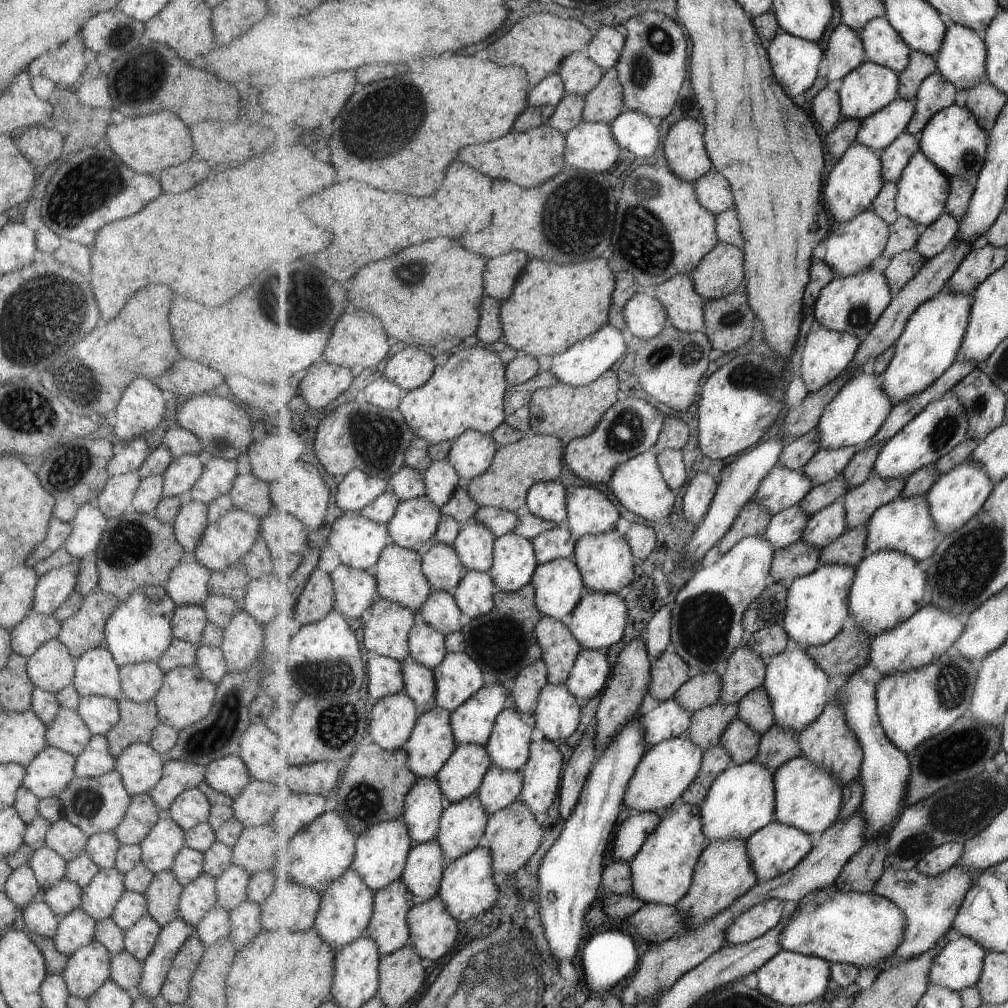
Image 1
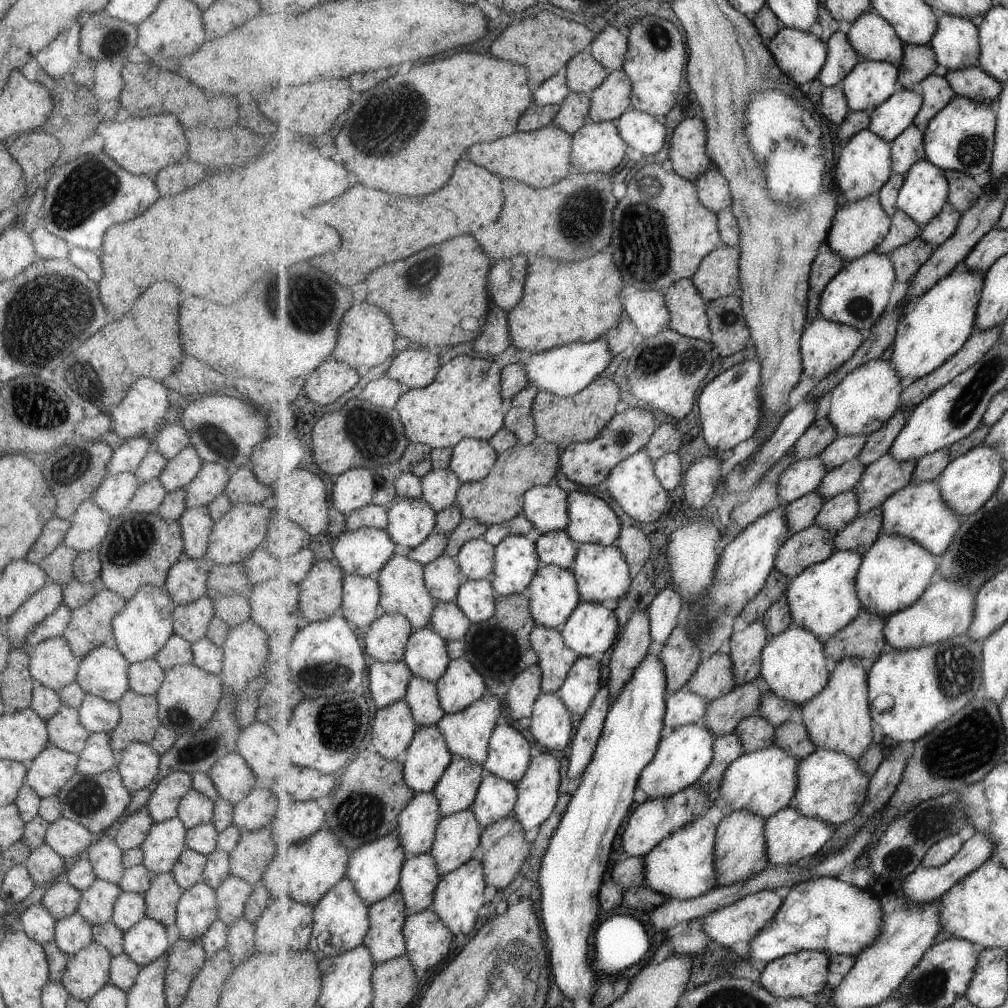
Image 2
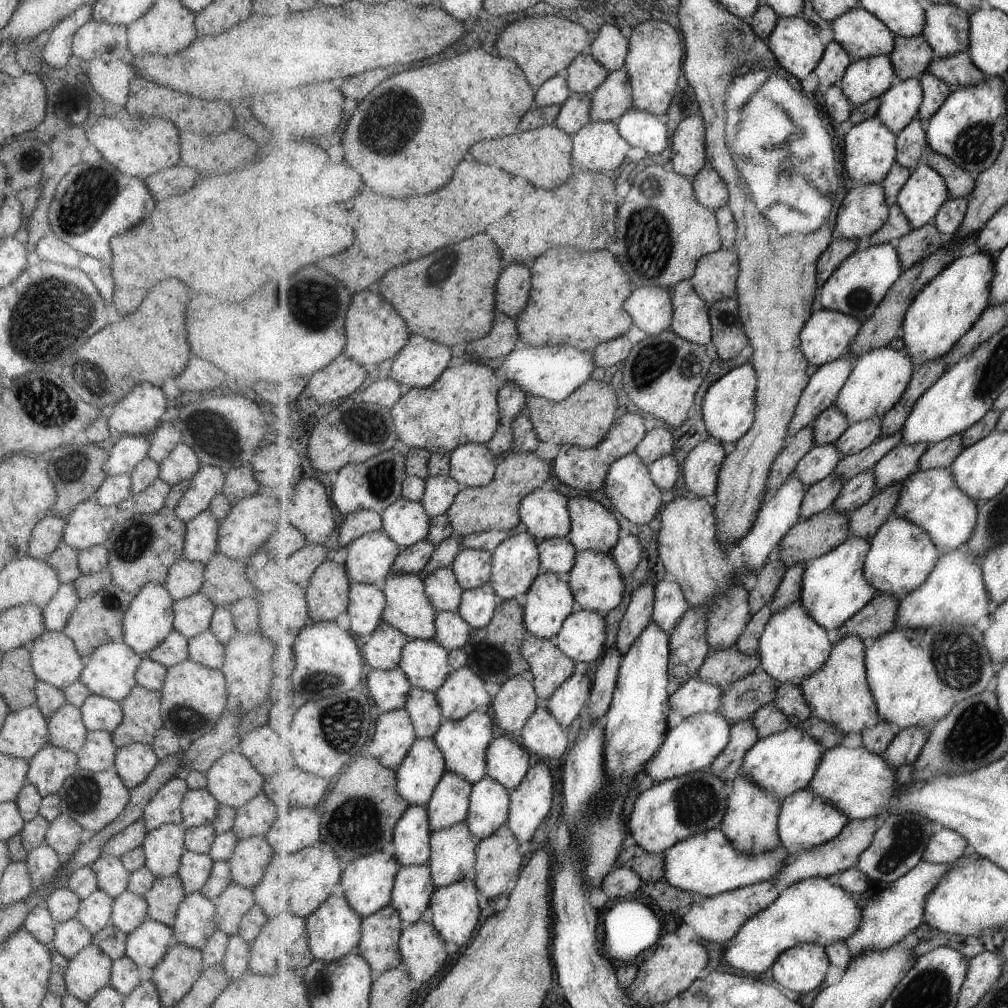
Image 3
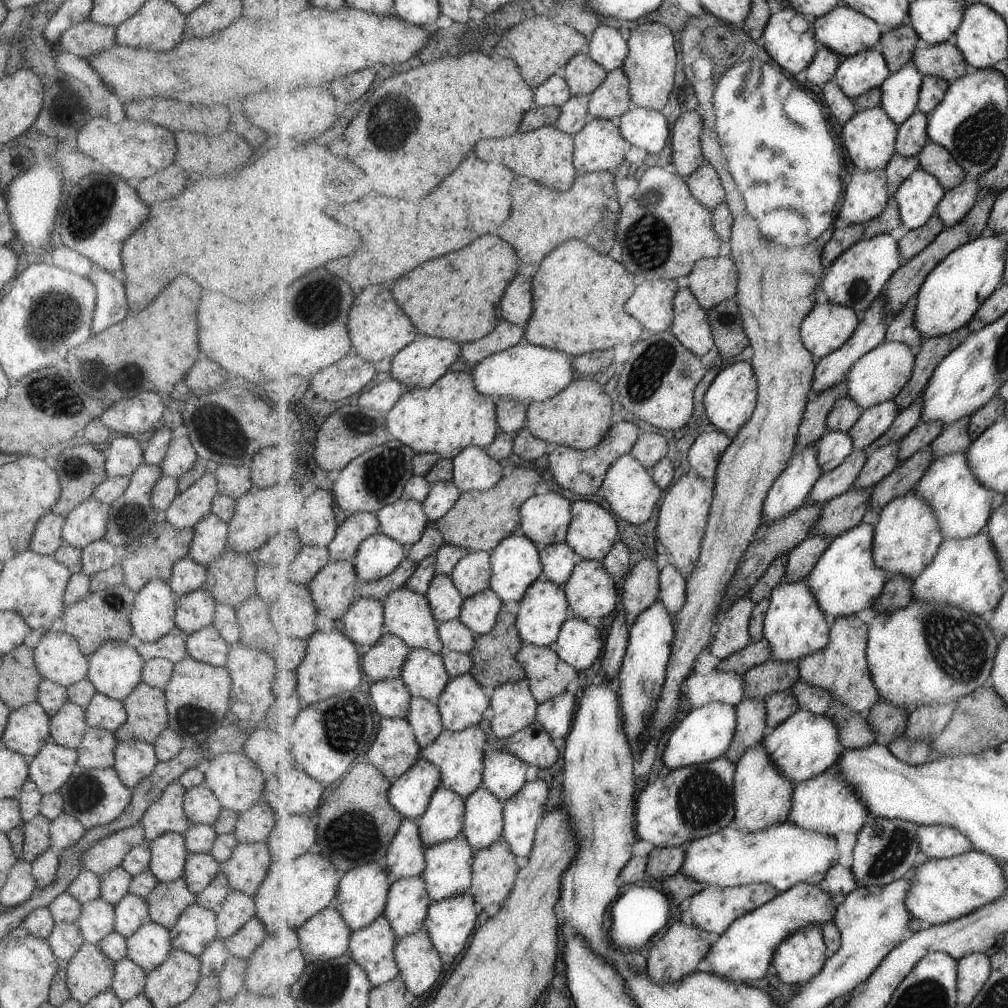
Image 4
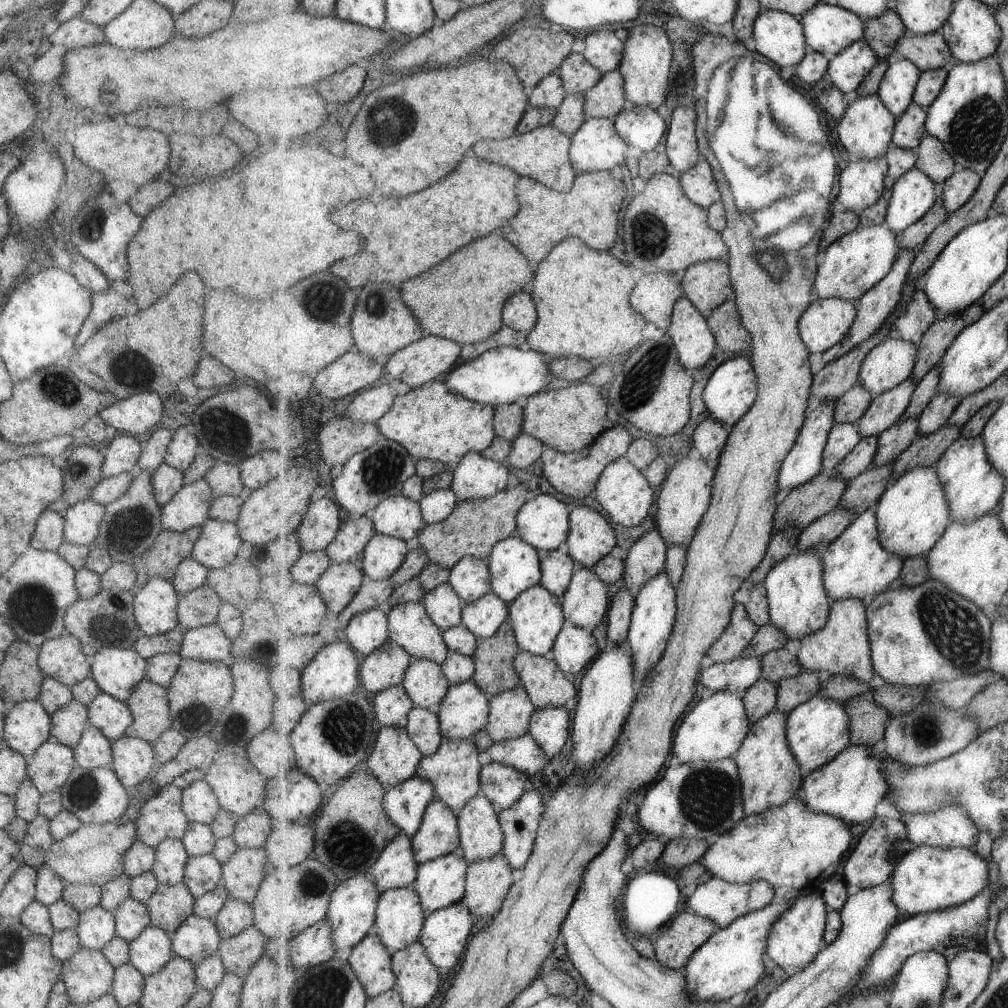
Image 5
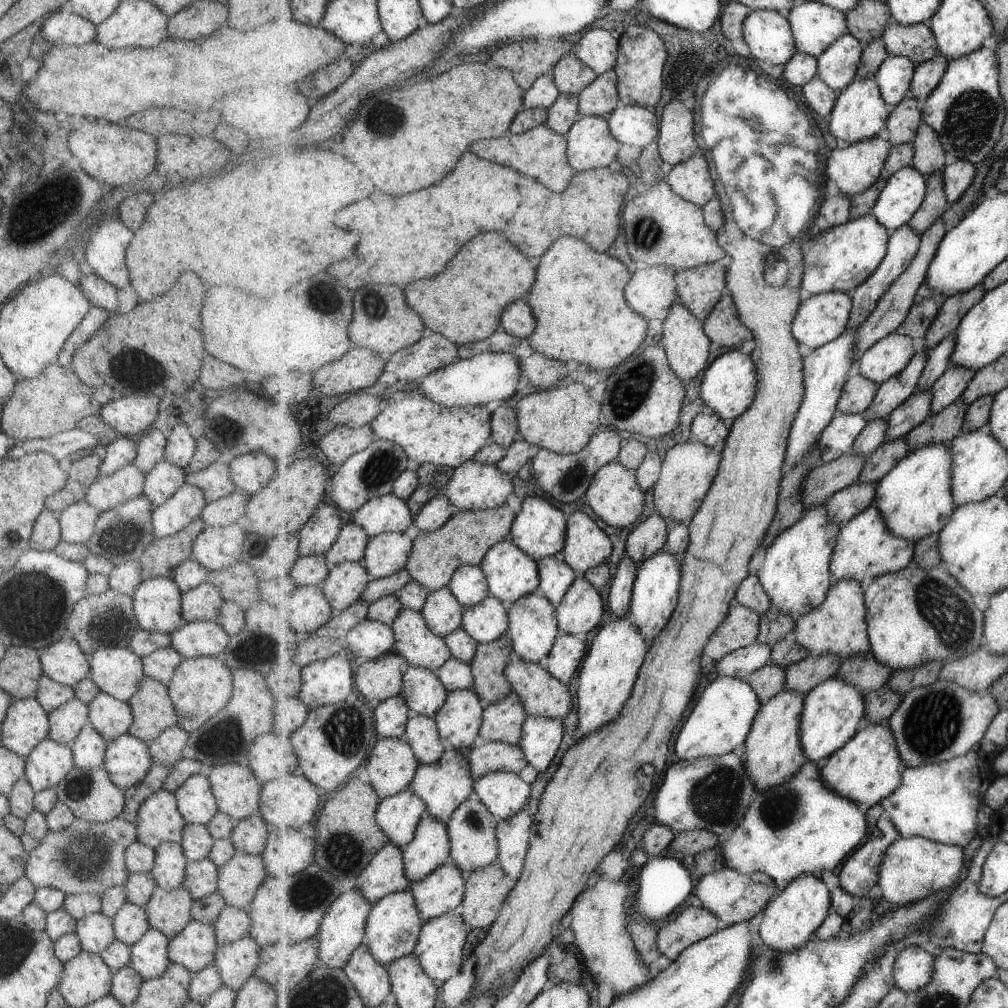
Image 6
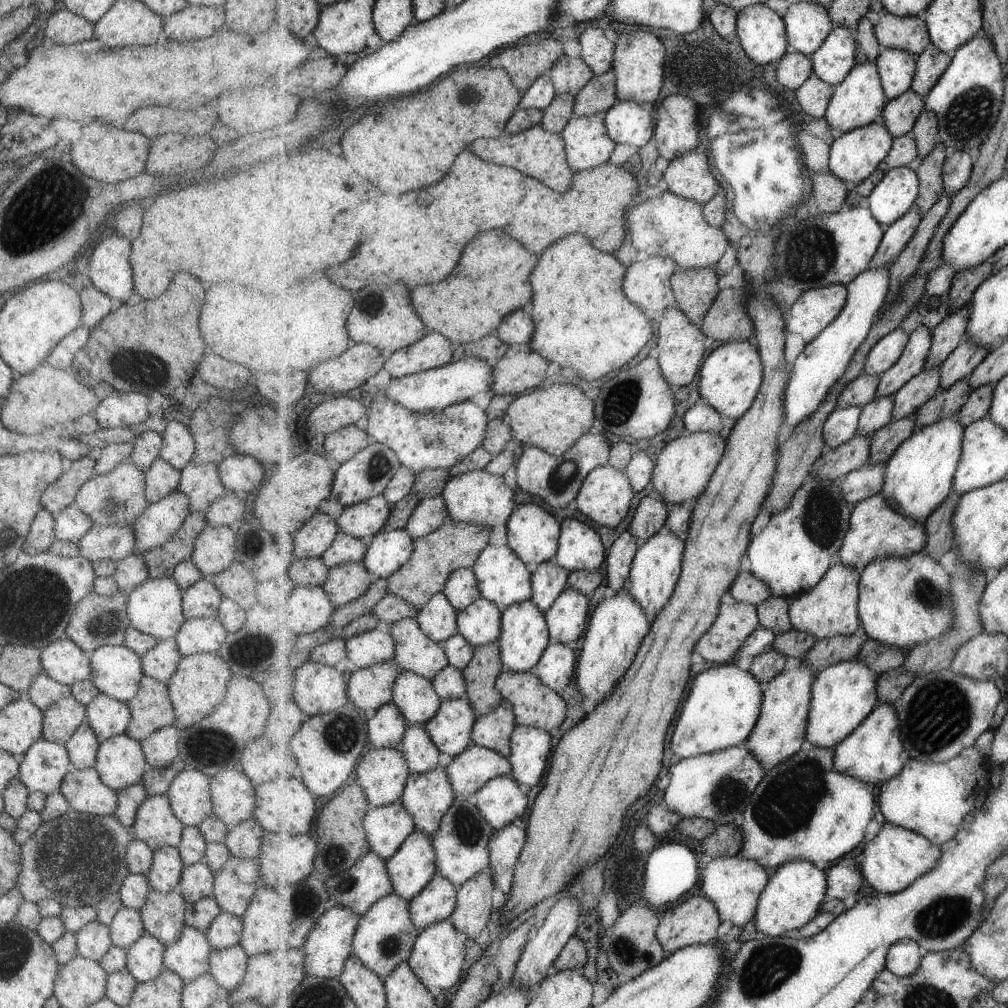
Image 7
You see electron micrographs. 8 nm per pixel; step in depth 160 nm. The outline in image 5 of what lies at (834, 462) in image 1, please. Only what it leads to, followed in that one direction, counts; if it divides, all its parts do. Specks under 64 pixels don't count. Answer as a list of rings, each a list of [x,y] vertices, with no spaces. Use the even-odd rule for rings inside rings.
[[[911,378],[893,390],[874,398],[870,408],[857,422],[862,438],[878,437],[897,424],[903,413],[910,407],[916,386]]]

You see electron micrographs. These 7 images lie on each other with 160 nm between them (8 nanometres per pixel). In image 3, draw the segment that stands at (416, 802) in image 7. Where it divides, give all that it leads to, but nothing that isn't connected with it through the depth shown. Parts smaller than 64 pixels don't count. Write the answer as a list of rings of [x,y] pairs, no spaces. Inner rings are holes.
[[[483,707],[478,711],[473,711],[463,720],[444,719],[442,726],[435,733],[434,739],[446,756],[447,769],[458,772],[461,776],[470,780],[471,784],[487,777],[486,750],[495,739],[495,732],[493,732],[495,723],[496,720]]]

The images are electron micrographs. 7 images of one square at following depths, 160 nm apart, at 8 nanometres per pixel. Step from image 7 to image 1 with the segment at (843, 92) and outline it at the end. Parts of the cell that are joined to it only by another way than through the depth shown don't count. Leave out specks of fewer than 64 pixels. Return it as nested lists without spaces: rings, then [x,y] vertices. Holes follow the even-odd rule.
[[[857,142],[836,162],[822,190],[822,200],[836,225],[849,222],[858,214],[873,209],[874,200],[886,186],[882,172],[881,152]]]

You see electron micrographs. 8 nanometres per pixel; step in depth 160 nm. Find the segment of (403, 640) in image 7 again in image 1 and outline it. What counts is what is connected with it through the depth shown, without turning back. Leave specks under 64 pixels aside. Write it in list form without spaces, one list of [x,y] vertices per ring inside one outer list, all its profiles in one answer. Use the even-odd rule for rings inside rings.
[[[393,543],[386,546],[379,562],[374,569],[375,578],[378,580],[378,596],[405,605],[419,613],[422,606],[434,591],[430,580],[424,572],[422,553]]]

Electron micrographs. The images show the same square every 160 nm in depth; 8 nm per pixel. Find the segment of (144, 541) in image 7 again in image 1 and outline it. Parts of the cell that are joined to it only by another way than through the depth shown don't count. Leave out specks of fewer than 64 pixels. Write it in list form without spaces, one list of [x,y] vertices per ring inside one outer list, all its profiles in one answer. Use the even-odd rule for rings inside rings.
[[[211,457],[185,498],[207,504],[214,498],[227,493],[237,475],[236,464],[235,459]]]

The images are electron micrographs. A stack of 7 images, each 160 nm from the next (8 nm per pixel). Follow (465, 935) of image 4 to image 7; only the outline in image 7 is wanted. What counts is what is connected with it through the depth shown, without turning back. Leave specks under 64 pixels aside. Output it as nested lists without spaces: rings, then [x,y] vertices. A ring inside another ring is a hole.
[[[450,921],[431,924],[430,927],[420,931],[414,950],[408,963],[414,968],[418,977],[427,985],[427,988],[456,989],[457,982],[461,982],[461,976],[465,972],[465,942],[459,936],[459,929]]]

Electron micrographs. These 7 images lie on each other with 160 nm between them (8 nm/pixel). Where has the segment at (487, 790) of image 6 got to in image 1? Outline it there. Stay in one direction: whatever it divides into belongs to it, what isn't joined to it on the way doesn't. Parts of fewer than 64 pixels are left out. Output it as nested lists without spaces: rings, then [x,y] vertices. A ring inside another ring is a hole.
[[[517,708],[499,714],[486,744],[495,766],[520,771],[530,759],[531,730],[534,723]]]

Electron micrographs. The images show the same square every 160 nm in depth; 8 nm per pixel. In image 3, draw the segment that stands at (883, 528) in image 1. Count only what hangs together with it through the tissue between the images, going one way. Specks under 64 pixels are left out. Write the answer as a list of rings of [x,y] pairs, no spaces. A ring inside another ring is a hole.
[[[919,468],[902,482],[902,493],[894,512],[900,517],[918,524],[925,532],[928,532],[941,555],[946,555],[948,552],[961,548],[961,546],[965,545],[971,536],[973,536],[978,521],[979,506],[980,504],[977,504],[977,501],[967,496],[967,494],[957,486],[955,477],[950,471],[950,468],[931,469],[928,471]]]

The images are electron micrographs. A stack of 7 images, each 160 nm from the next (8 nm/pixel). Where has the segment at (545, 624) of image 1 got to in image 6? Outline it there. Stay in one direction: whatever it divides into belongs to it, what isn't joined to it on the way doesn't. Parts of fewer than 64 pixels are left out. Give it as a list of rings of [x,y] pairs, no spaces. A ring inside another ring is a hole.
[[[518,660],[506,668],[506,675],[514,686],[514,691],[519,693],[528,715],[565,718],[573,710],[573,694],[567,685],[559,680],[551,671],[543,668],[541,663]]]

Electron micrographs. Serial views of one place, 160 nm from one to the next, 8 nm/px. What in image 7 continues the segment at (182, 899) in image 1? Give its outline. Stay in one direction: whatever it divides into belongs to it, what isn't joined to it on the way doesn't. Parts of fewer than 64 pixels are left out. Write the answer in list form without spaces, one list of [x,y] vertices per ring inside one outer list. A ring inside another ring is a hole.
[[[185,925],[177,940],[166,944],[162,963],[165,969],[177,974],[185,984],[207,972],[210,950],[204,932]]]

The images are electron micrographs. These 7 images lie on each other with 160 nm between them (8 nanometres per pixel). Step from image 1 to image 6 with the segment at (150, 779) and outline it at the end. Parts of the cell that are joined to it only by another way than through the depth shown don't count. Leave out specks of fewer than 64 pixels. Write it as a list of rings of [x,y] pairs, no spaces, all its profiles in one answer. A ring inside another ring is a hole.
[[[122,734],[107,743],[101,767],[110,781],[124,790],[135,786],[152,765],[148,745],[130,734]]]

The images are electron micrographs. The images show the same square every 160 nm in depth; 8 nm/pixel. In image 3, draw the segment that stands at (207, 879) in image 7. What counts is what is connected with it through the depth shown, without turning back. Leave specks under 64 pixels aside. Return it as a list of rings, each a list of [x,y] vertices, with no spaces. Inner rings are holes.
[[[183,851],[179,859],[179,868],[175,874],[181,881],[185,895],[198,891],[203,886],[209,876],[212,861],[208,854]]]

